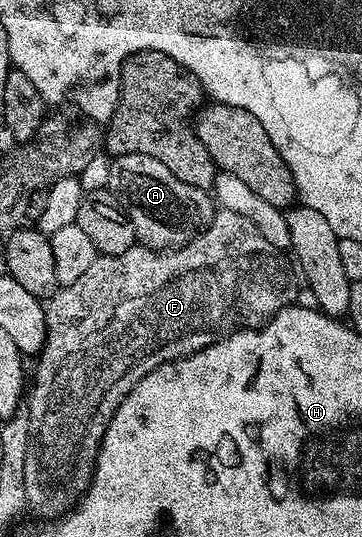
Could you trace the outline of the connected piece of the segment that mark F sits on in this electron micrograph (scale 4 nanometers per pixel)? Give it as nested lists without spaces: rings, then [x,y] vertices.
[[[219,208],[214,218],[210,220],[210,224],[201,230],[197,237],[192,238],[183,249],[155,251],[145,247],[135,247],[115,257],[95,256],[92,267],[88,267],[88,271],[84,271],[84,275],[80,275],[76,283],[61,286],[54,296],[45,302],[46,340],[36,357],[38,370],[34,373],[34,390],[31,393],[29,390],[28,393],[30,422],[28,423],[27,458],[24,459],[24,495],[29,512],[34,512],[38,517],[54,517],[50,519],[58,519],[71,512],[76,499],[85,494],[94,479],[94,464],[98,461],[98,452],[104,435],[108,431],[108,423],[112,423],[120,403],[124,403],[132,387],[136,387],[136,383],[140,383],[144,375],[148,375],[165,361],[178,361],[181,357],[192,355],[216,343],[221,337],[238,332],[239,329],[257,331],[266,326],[283,307],[295,300],[294,277],[290,274],[290,269],[282,257],[285,256],[276,247],[272,247],[272,243],[268,243],[264,235],[260,235],[260,231],[256,231],[256,227],[251,221],[244,219],[244,215],[236,215],[236,211]]]

